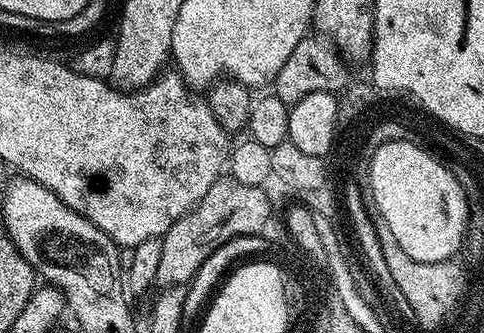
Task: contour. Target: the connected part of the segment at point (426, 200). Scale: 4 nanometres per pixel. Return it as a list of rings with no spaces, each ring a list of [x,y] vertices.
[[[391,143],[379,147],[375,157],[371,158],[372,164],[367,168],[369,183],[367,190],[375,194],[377,202],[389,219],[393,233],[397,235],[401,246],[405,247],[409,254],[417,256],[417,259],[443,261],[449,258],[450,251],[457,247],[457,241],[461,235],[461,223],[465,220],[465,206],[461,199],[461,192],[457,184],[437,163],[433,163],[428,155],[417,151],[416,147],[405,146],[405,143]]]

